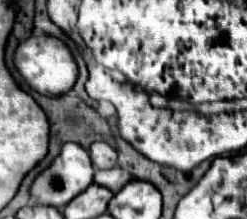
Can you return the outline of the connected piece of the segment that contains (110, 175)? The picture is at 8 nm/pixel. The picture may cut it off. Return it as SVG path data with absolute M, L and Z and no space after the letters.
M115 166L111 170L97 170L95 172L95 182L99 186L105 186L105 188L113 190L113 192L119 192L131 178L133 176L127 170L121 170L119 166Z

